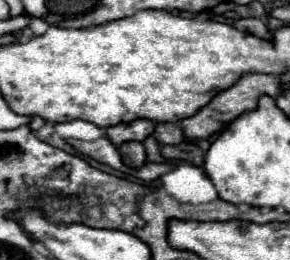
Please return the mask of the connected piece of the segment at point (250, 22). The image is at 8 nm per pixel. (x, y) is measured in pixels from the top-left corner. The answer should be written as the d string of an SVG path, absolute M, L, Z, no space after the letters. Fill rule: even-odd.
M240 18L234 22L234 26L242 32L248 32L252 36L258 36L258 38L264 38L264 40L270 40L272 38L272 30L266 28L266 24L260 20L260 18Z

